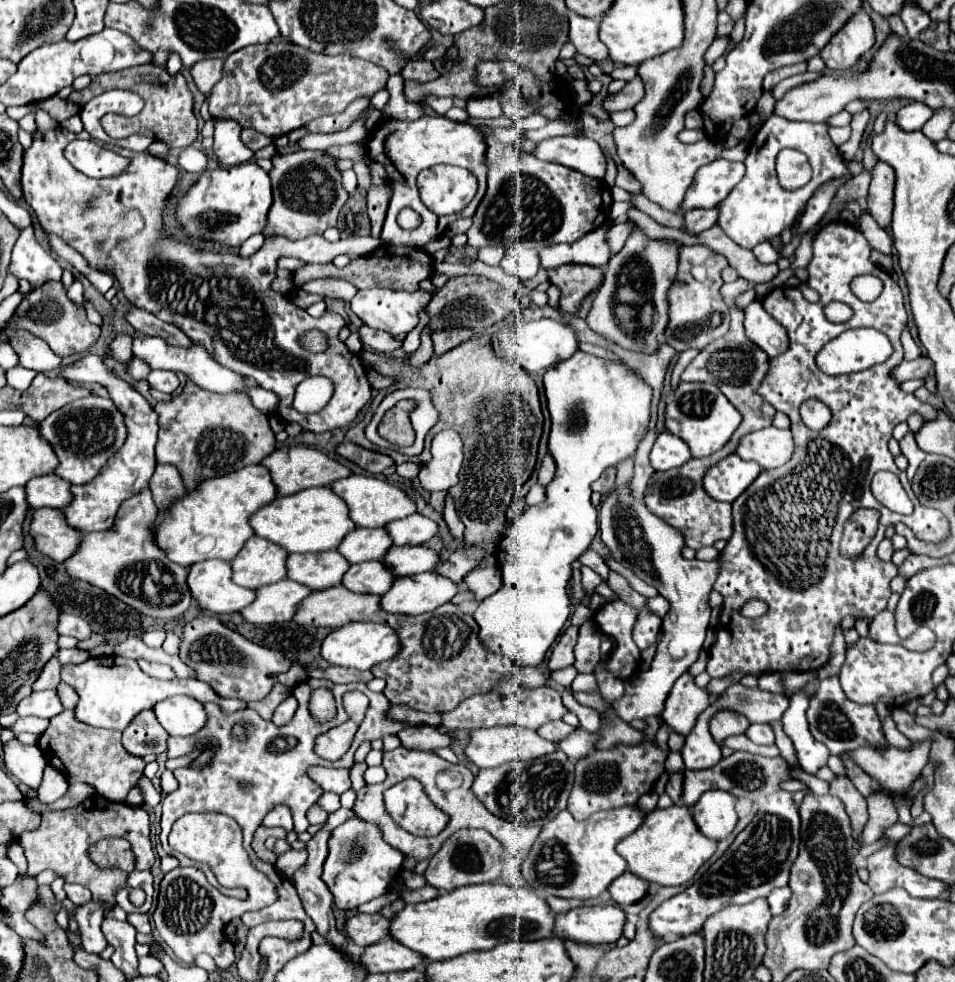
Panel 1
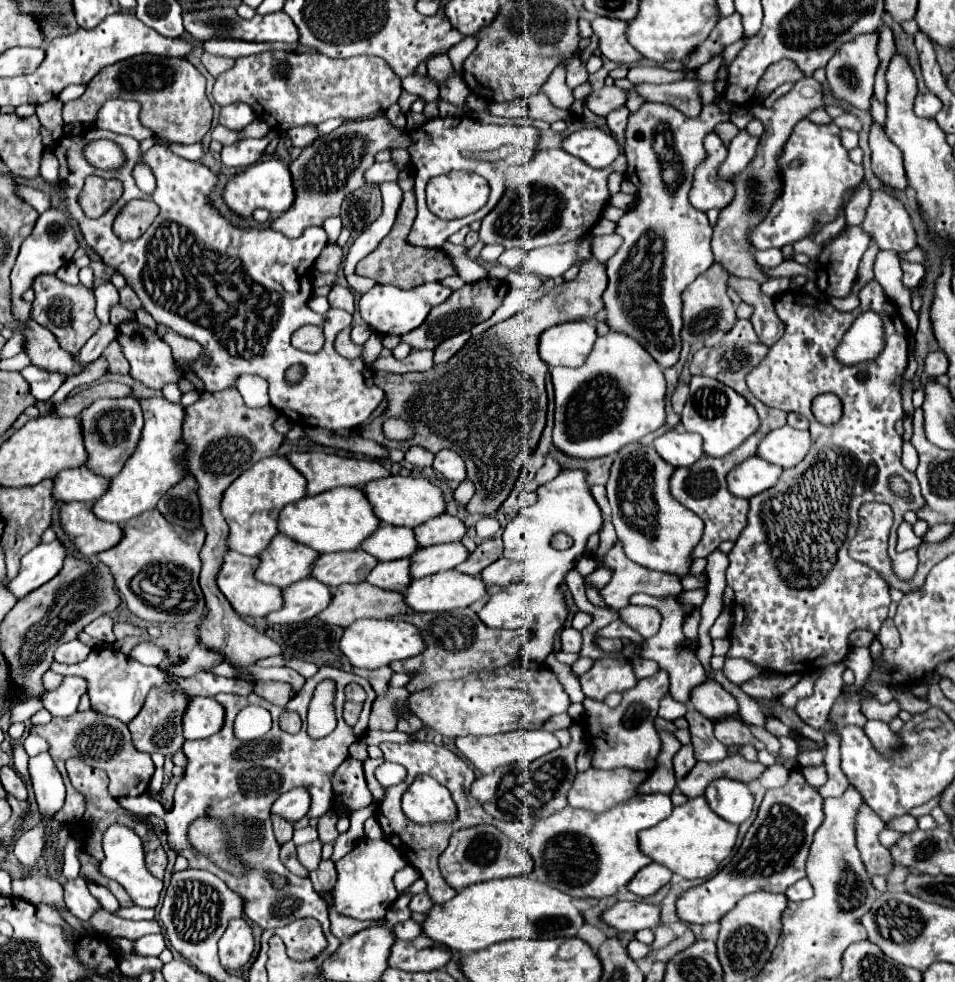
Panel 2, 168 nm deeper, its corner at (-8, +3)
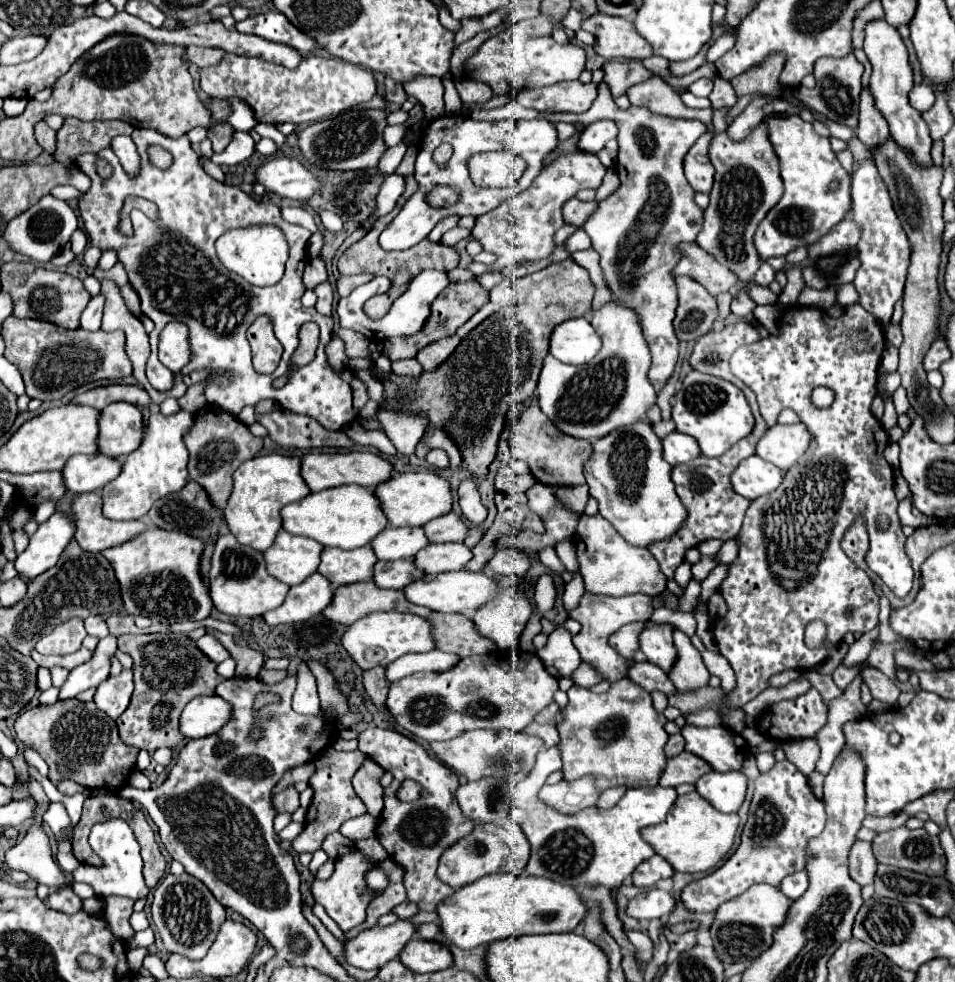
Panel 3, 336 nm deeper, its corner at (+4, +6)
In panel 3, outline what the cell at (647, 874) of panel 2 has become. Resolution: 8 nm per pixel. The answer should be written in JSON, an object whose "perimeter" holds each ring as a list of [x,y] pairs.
{"perimeter":[[[654,855],[636,867],[636,871],[632,873],[632,885],[652,887],[656,885],[656,881],[668,879],[672,875],[674,875],[674,869],[668,867],[668,861],[664,861],[660,855]]]}

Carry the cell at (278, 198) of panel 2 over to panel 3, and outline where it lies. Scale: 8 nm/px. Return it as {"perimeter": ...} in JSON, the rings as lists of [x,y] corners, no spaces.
{"perimeter":[[[288,157],[262,163],[254,175],[266,191],[294,201],[308,201],[320,189],[320,181],[302,163]]]}

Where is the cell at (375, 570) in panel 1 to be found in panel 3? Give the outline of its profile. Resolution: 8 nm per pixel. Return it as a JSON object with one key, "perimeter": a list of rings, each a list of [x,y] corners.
{"perimeter":[[[396,559],[396,561],[378,561],[374,565],[374,583],[382,589],[404,589],[408,583],[422,577],[412,563],[412,559]]]}

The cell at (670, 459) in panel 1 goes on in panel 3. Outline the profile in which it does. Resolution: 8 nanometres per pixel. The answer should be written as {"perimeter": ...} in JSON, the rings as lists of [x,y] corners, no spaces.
{"perimeter":[[[674,431],[662,439],[662,457],[670,465],[688,463],[688,461],[696,459],[698,455],[700,455],[700,447],[696,445],[694,437]]]}

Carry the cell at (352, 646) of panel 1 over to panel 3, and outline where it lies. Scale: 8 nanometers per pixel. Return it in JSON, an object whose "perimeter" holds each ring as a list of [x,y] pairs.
{"perimeter":[[[390,611],[390,613],[370,613],[352,623],[342,635],[342,645],[360,669],[372,669],[378,665],[386,667],[388,663],[406,653],[430,651],[434,649],[434,639],[430,635],[430,625],[426,619],[412,613]]]}

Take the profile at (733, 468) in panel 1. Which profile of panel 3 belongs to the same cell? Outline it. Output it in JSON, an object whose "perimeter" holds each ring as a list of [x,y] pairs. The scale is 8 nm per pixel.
{"perimeter":[[[752,455],[740,461],[740,465],[730,475],[730,481],[738,495],[752,501],[760,495],[772,493],[772,489],[780,485],[780,477],[782,471],[776,469],[776,465],[760,459],[758,455]]]}

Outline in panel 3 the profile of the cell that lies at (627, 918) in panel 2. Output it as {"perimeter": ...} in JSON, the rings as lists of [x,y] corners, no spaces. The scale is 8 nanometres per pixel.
{"perimeter":[[[650,889],[628,901],[626,915],[634,917],[638,921],[642,921],[642,919],[652,921],[652,919],[660,919],[660,917],[668,915],[674,909],[674,905],[676,905],[676,899],[668,891]]]}

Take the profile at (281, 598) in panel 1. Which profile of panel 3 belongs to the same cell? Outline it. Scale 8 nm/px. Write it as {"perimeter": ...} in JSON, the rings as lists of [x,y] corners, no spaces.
{"perimeter":[[[312,573],[300,585],[290,587],[286,601],[278,609],[268,611],[264,615],[264,621],[270,626],[306,621],[318,615],[332,601],[332,595],[334,589],[328,583],[328,579],[320,573]]]}

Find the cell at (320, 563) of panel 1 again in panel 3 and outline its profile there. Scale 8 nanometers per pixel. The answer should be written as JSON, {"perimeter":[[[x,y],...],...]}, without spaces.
{"perimeter":[[[368,545],[360,549],[324,547],[324,551],[320,553],[318,573],[328,577],[334,587],[340,587],[370,579],[376,561],[378,559]]]}

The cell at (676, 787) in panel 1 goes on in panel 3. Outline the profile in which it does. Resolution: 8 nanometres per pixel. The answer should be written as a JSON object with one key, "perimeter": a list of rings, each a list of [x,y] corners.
{"perimeter":[[[670,735],[664,751],[666,751],[666,757],[676,757],[676,755],[680,755],[680,753],[684,751],[684,737],[682,737],[682,735]]]}

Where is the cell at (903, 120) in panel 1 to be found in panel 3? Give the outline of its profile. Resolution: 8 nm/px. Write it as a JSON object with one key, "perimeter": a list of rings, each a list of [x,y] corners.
{"perimeter":[[[920,83],[920,85],[912,87],[912,91],[910,91],[910,105],[914,109],[918,109],[922,113],[922,111],[928,111],[932,107],[932,103],[934,103],[934,93],[932,93],[932,89],[928,85]]]}

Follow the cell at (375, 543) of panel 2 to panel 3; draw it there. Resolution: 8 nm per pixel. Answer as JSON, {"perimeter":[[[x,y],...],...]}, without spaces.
{"perimeter":[[[386,527],[378,537],[372,539],[370,547],[376,553],[378,559],[392,561],[392,559],[410,559],[414,557],[424,545],[428,545],[428,539],[424,537],[422,527],[416,529],[396,529]]]}

